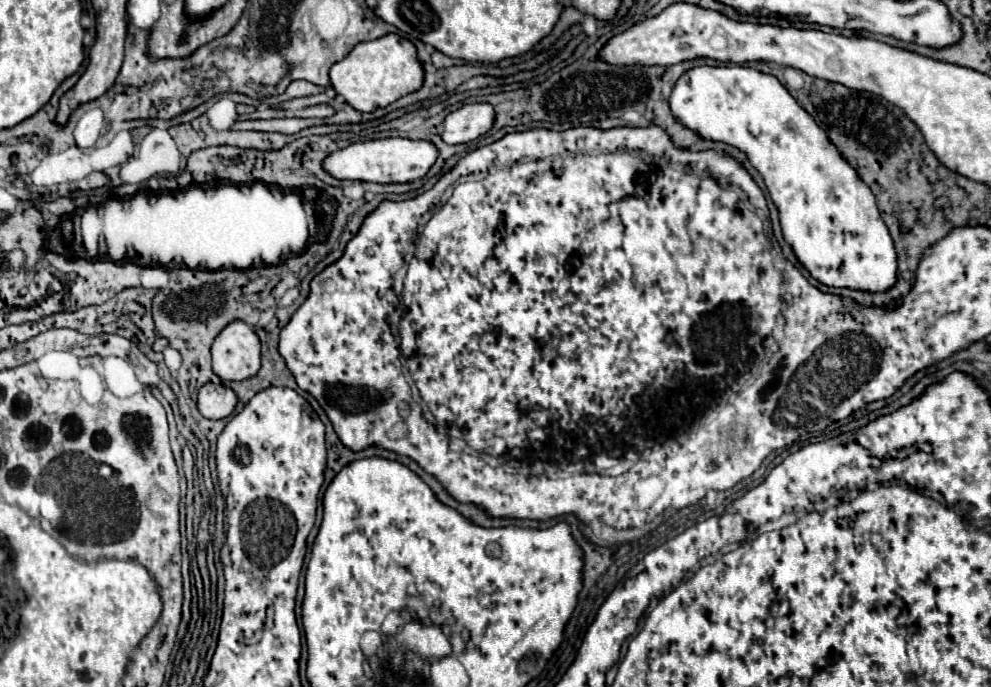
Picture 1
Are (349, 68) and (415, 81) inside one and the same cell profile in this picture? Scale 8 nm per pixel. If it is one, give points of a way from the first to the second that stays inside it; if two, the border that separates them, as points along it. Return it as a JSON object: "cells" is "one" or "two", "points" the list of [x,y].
{"cells":"one","points":[[386,63]]}

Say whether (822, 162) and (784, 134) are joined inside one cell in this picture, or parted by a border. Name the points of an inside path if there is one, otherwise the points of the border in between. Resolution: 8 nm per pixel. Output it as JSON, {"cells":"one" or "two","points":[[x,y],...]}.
{"cells":"one","points":[[805,149]]}

